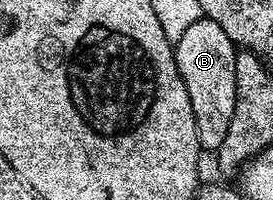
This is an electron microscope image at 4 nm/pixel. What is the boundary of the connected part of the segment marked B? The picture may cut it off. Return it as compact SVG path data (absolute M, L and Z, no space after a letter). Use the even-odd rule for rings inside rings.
M202 17L179 37L173 48L173 56L187 85L187 97L191 97L191 113L195 113L195 133L199 133L199 145L202 152L215 153L227 137L227 128L231 126L231 113L235 113L235 57L238 48L215 25L215 21Z

